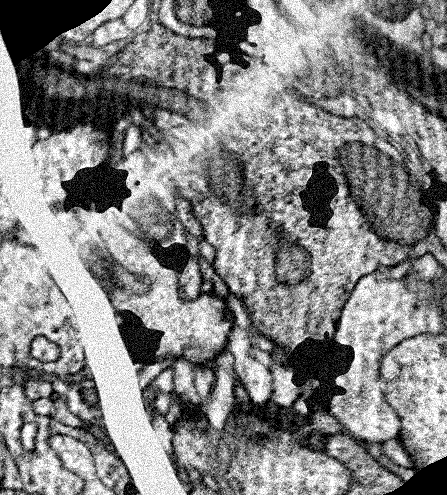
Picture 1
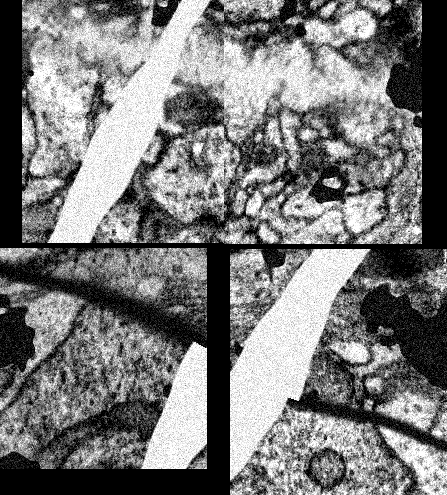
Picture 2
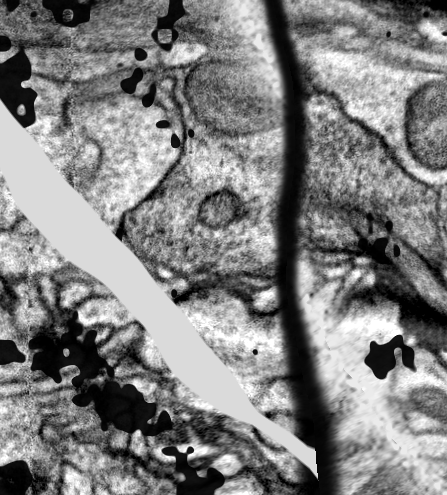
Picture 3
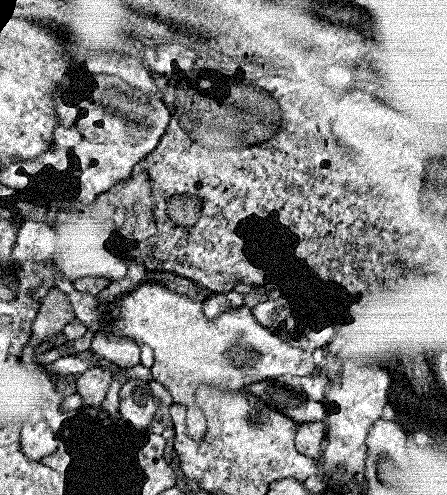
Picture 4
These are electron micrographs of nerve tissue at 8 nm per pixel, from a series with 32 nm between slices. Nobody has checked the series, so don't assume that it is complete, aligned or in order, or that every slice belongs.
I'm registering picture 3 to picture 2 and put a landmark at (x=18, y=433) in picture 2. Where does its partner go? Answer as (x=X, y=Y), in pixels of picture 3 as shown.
(x=404, y=204)

